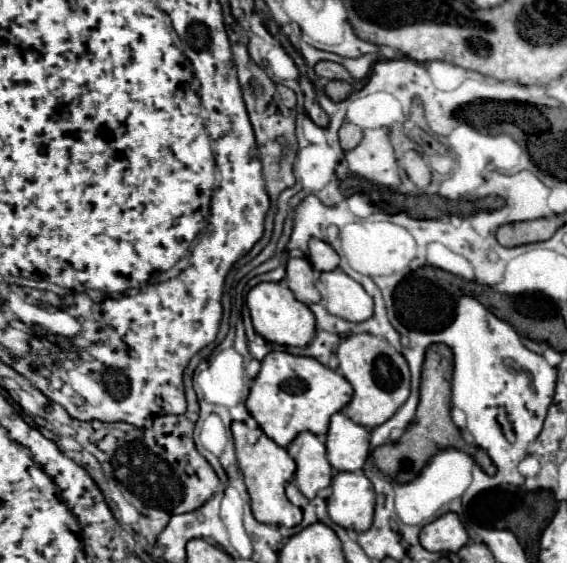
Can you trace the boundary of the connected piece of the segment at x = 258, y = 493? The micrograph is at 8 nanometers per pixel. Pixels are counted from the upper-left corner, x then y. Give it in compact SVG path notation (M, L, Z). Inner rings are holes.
M233 423L233 437L235 437L235 453L239 459L239 469L245 477L247 491L251 495L251 509L259 523L265 525L283 525L295 527L301 523L301 509L295 507L285 497L285 485L295 475L295 461L289 457L287 449L279 447L275 441L269 441L259 427L249 427L247 423Z

